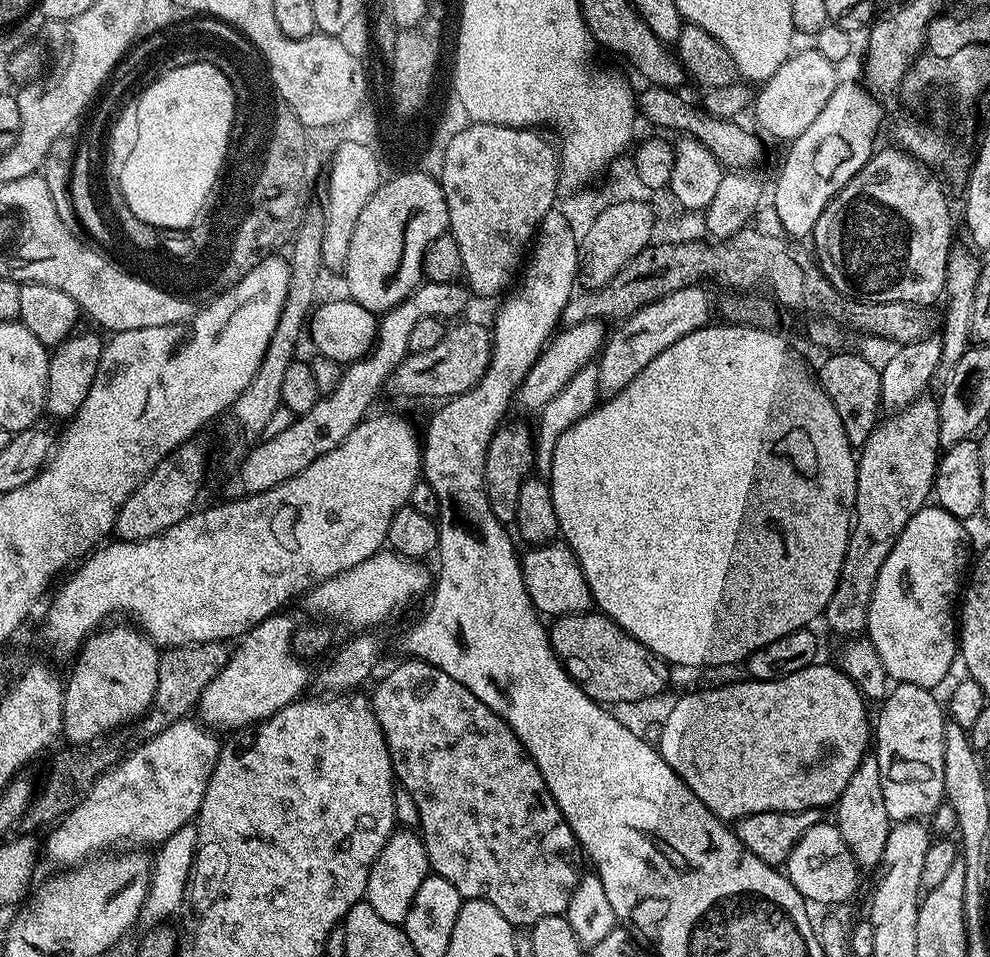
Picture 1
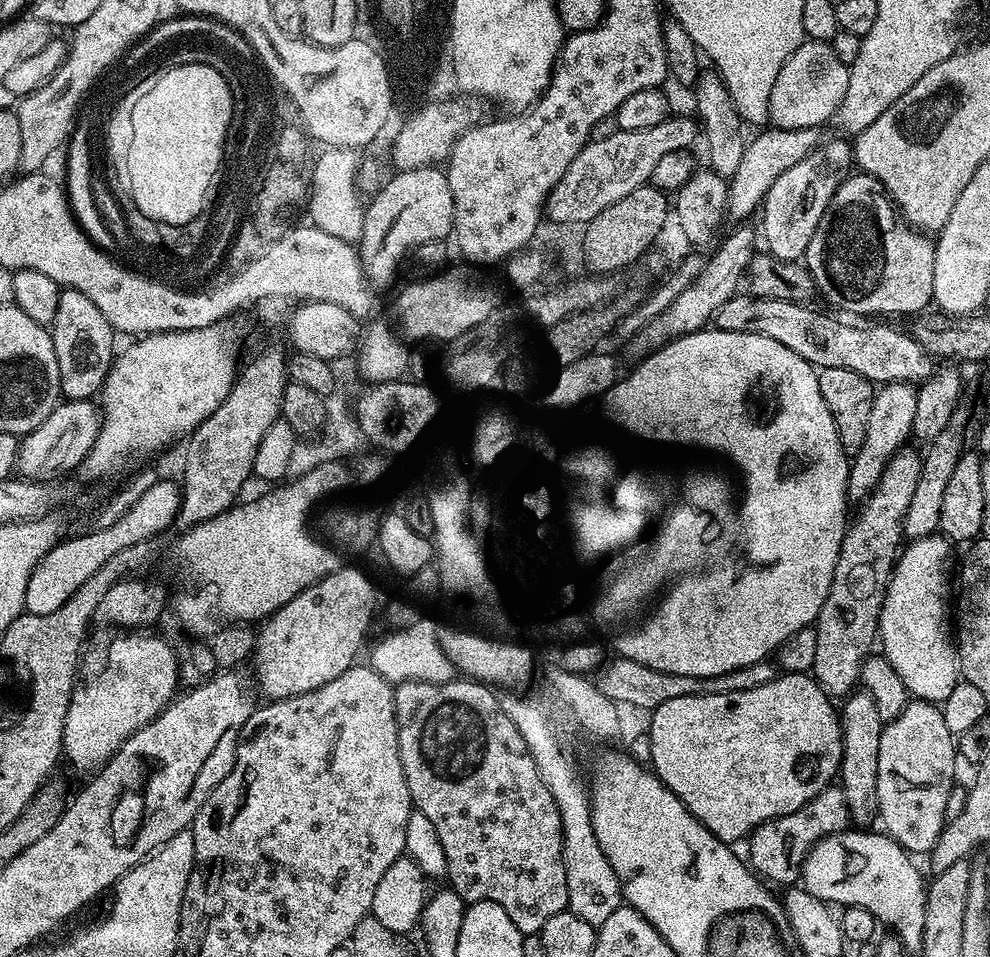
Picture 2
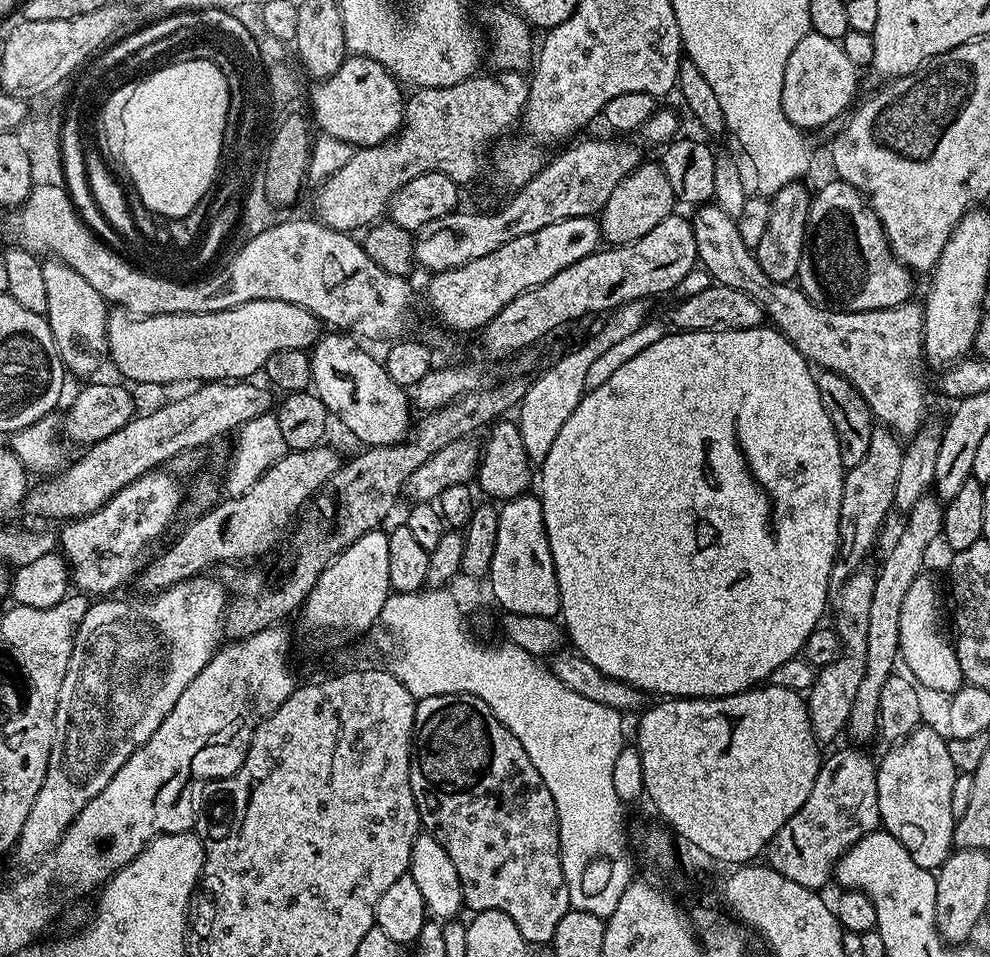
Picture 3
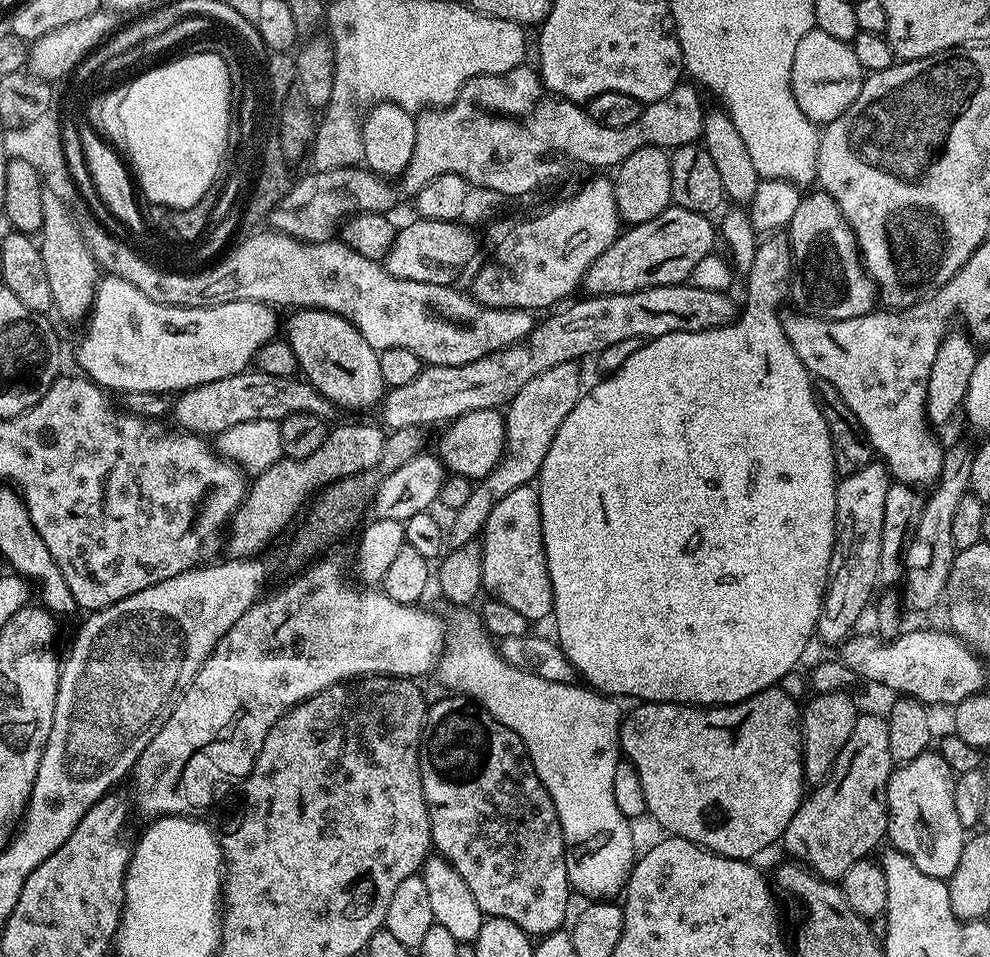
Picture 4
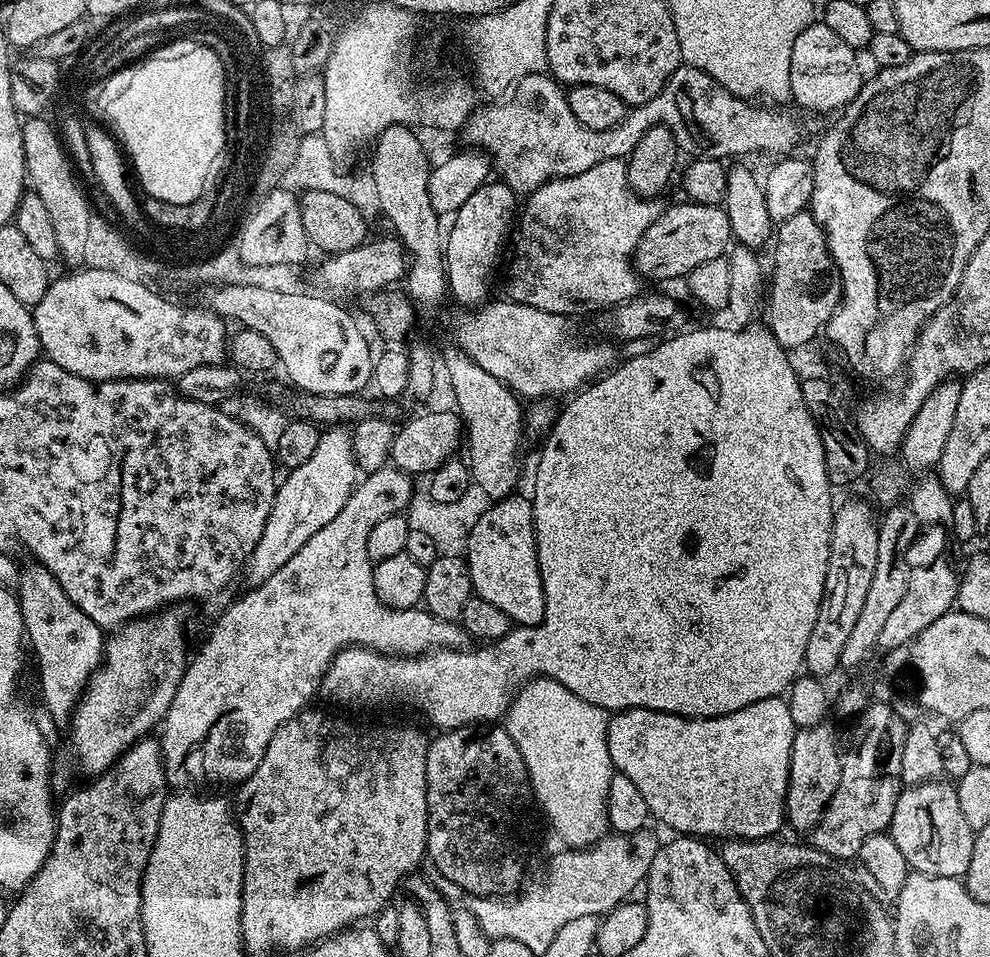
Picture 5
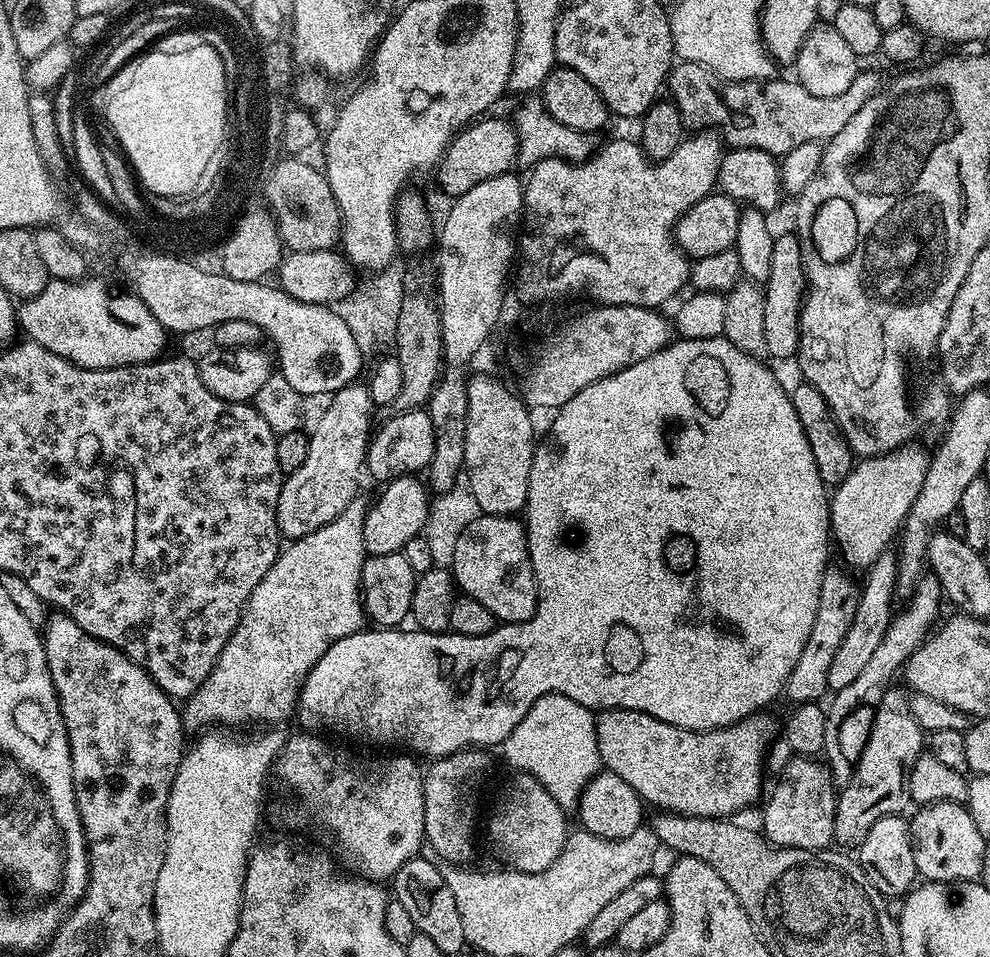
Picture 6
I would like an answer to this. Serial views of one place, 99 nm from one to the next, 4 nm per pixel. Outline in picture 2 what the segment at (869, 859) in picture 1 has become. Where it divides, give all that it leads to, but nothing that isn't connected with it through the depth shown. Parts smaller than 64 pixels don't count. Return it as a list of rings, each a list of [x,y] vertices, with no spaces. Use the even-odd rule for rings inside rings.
[[[856,690],[843,701],[840,728],[844,731],[844,754],[838,773],[839,785],[846,794],[846,804],[851,823],[868,826],[877,819],[878,804],[878,742],[882,742],[885,720],[878,718],[874,698],[863,690]]]

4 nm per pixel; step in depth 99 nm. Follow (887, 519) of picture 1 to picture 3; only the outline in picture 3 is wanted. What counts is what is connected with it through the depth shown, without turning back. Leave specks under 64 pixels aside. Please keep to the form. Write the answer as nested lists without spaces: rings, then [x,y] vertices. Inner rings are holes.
[[[857,570],[839,585],[840,597],[835,597],[836,636],[842,649],[834,662],[815,673],[815,680],[806,692],[808,701],[808,721],[817,741],[832,740],[848,726],[850,710],[854,710],[854,698],[858,695],[858,685],[862,683],[866,670],[866,628],[870,626],[870,600],[874,598],[876,577],[870,571]]]

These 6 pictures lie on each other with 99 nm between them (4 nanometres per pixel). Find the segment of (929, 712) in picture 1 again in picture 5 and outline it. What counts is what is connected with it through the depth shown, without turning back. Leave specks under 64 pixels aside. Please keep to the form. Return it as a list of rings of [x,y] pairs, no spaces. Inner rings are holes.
[[[943,779],[939,780],[927,780],[925,784],[913,784],[905,787],[901,791],[898,802],[894,806],[894,814],[892,815],[892,823],[890,825],[890,835],[894,846],[898,846],[898,850],[902,850],[902,858],[906,858],[909,869],[913,873],[924,873],[930,876],[950,876],[962,878],[968,872],[970,866],[970,854],[974,854],[974,833],[970,825],[966,823],[966,818],[962,815],[962,809],[958,806],[958,794],[956,793],[955,787],[951,783],[945,782]]]

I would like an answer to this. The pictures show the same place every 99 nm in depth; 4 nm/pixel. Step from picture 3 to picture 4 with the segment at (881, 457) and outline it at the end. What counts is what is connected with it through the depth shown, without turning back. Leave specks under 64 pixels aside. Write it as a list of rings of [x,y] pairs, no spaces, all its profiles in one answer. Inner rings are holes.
[[[873,462],[862,466],[858,474],[843,477],[836,486],[836,541],[828,567],[828,587],[824,590],[824,607],[818,614],[816,623],[817,641],[839,646],[857,631],[856,623],[864,612],[864,607],[874,600],[872,591],[877,591],[878,562],[882,558],[882,518],[886,514],[886,490],[890,483],[890,473],[883,463]]]

